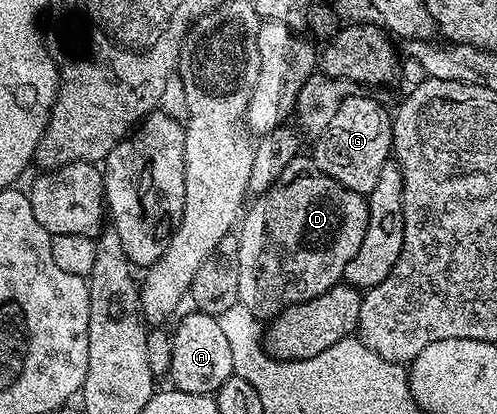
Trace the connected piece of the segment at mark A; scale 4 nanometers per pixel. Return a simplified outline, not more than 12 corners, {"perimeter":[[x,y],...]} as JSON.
{"perimeter":[[217,318],[172,330],[172,388],[216,394],[234,376]]}

